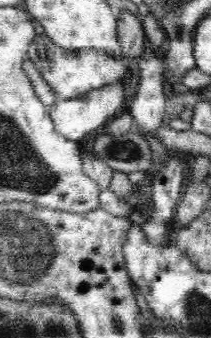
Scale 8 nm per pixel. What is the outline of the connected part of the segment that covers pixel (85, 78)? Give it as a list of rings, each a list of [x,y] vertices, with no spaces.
[[[45,36],[36,37],[31,42],[27,53],[35,64],[35,68],[47,81],[58,100],[61,101],[82,97],[86,92],[98,89],[105,83],[120,81],[127,72],[127,67],[125,67],[125,62],[121,56],[114,57],[105,51],[93,49],[70,52],[59,48]]]

